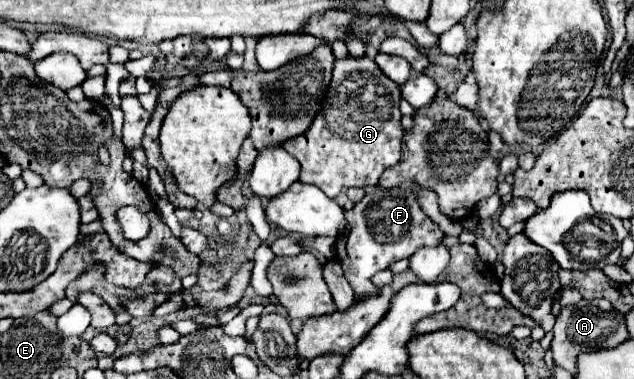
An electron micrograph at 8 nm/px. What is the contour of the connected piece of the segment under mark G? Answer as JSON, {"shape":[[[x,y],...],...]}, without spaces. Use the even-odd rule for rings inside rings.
{"shape":[[[368,57],[362,59],[344,59],[334,63],[334,77],[328,87],[328,97],[324,97],[322,111],[316,115],[312,127],[300,135],[300,139],[290,139],[284,143],[284,149],[296,157],[302,165],[300,181],[316,185],[328,197],[338,197],[342,187],[364,187],[378,185],[378,179],[386,167],[392,167],[402,157],[402,135],[400,125],[400,87],[392,83],[382,71],[376,69],[376,63]]]}

